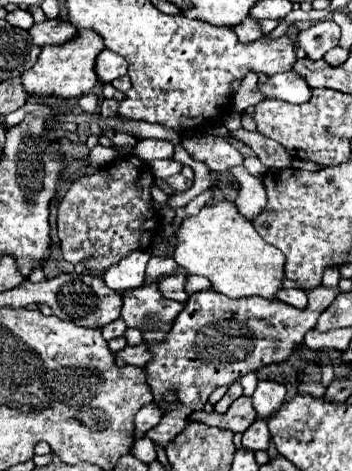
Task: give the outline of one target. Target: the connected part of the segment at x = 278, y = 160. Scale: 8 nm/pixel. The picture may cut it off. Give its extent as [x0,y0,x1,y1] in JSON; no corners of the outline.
[231,129,293,169]

